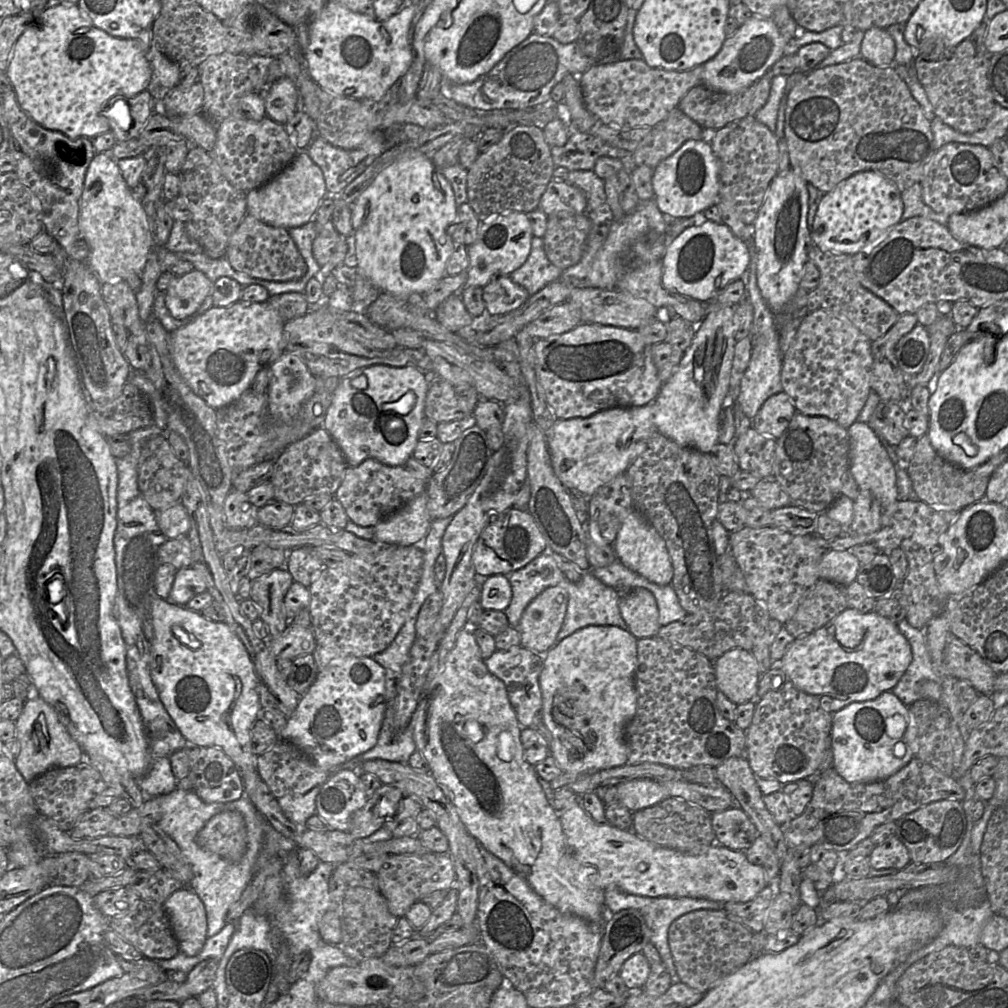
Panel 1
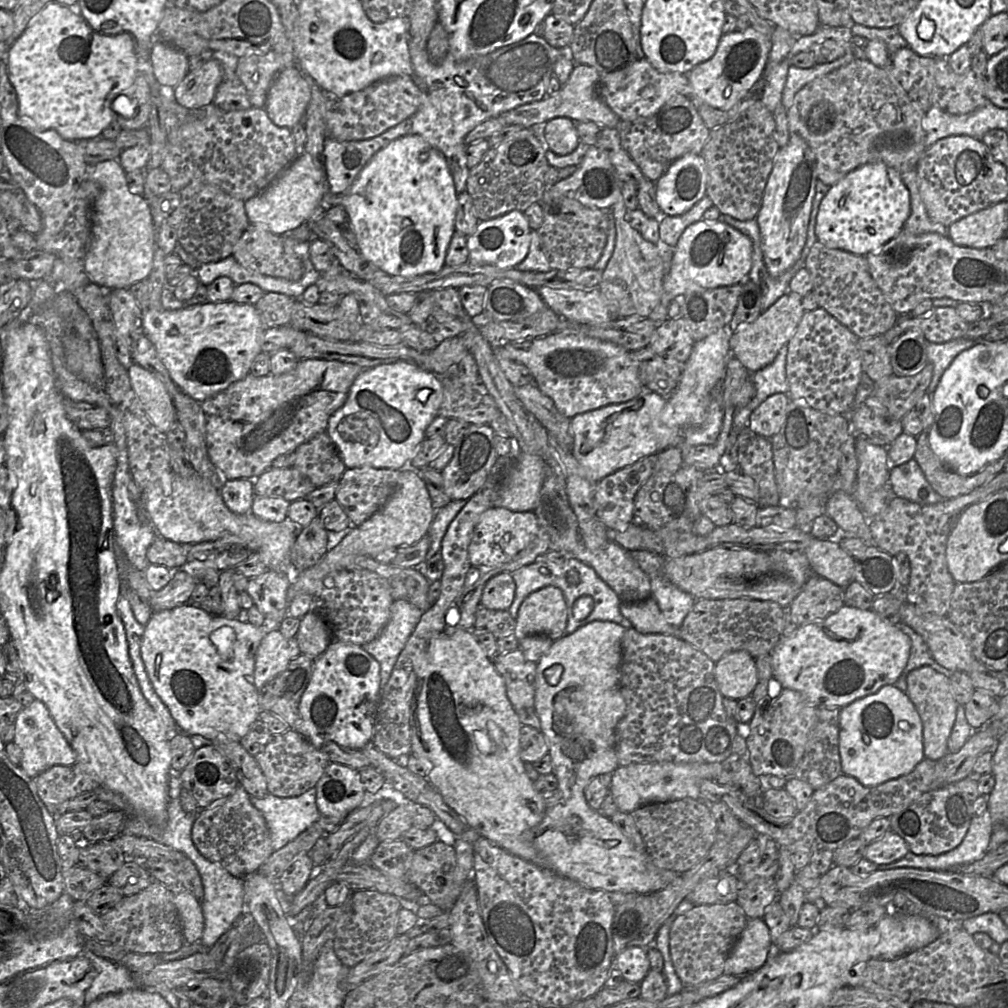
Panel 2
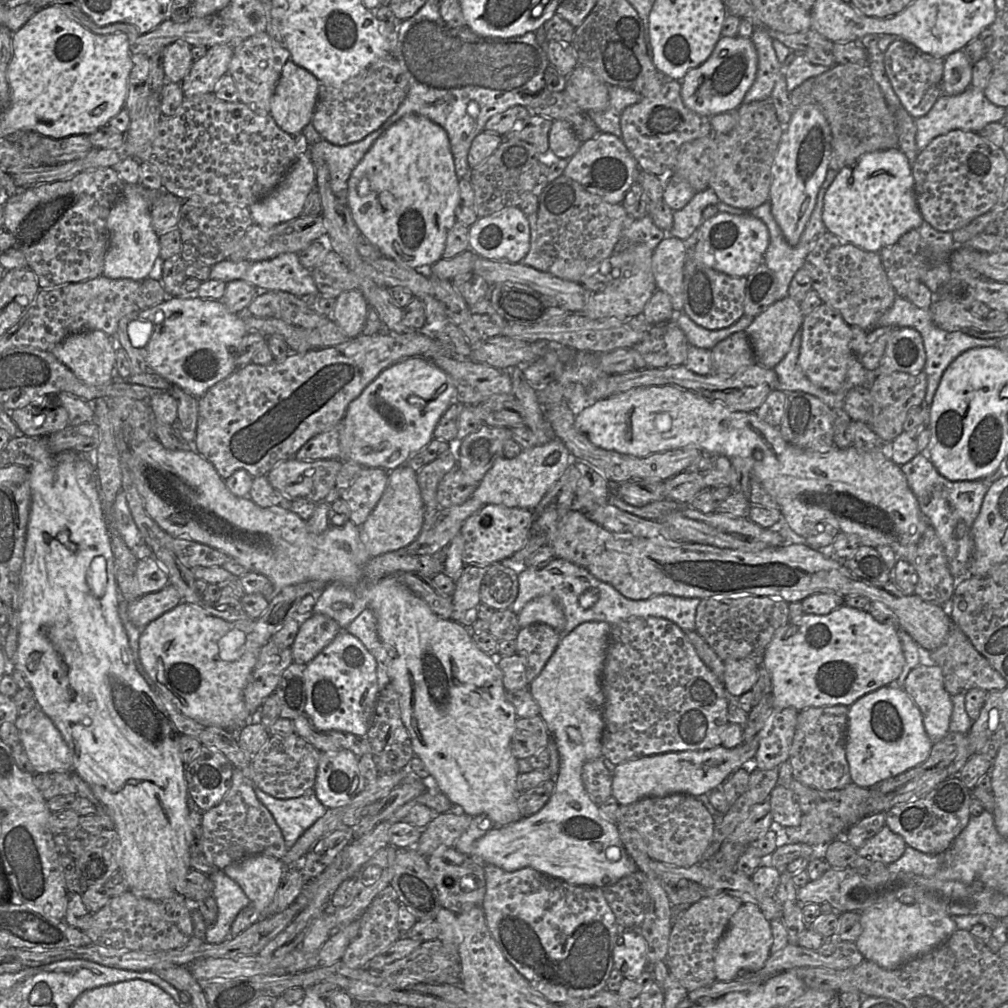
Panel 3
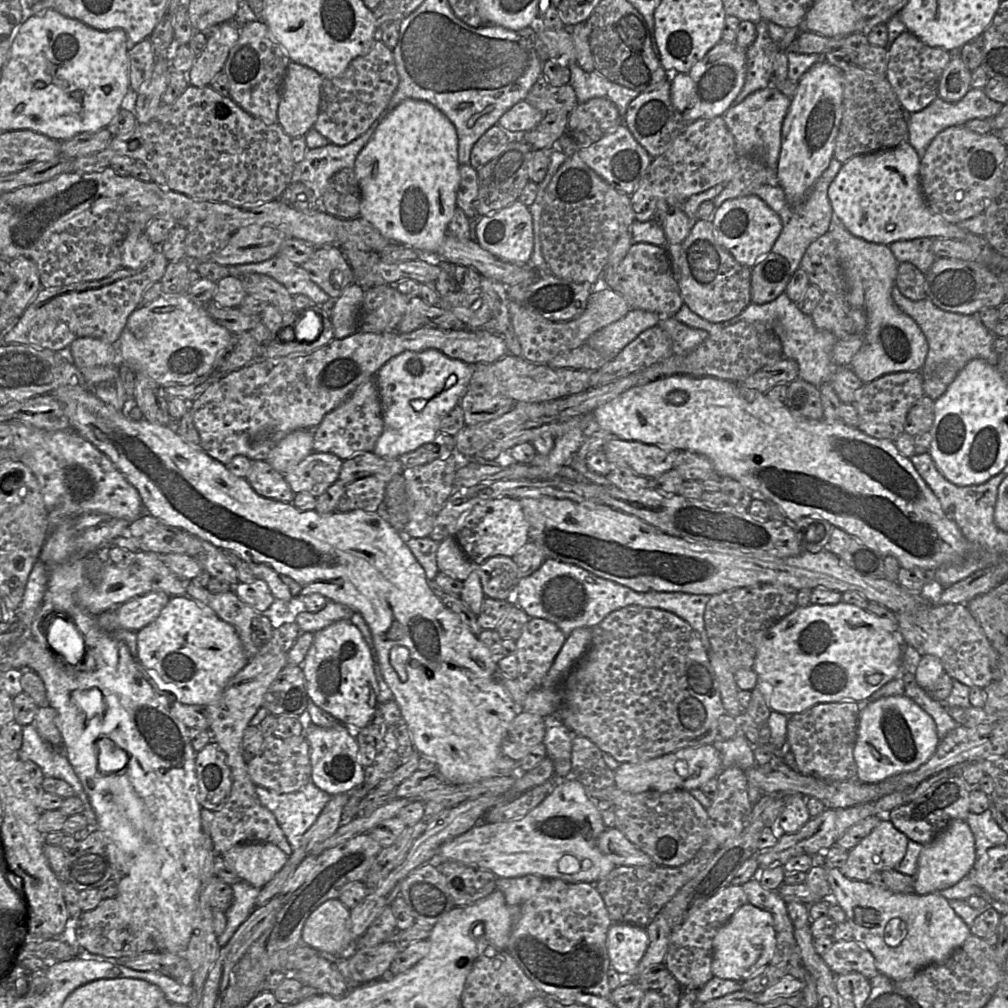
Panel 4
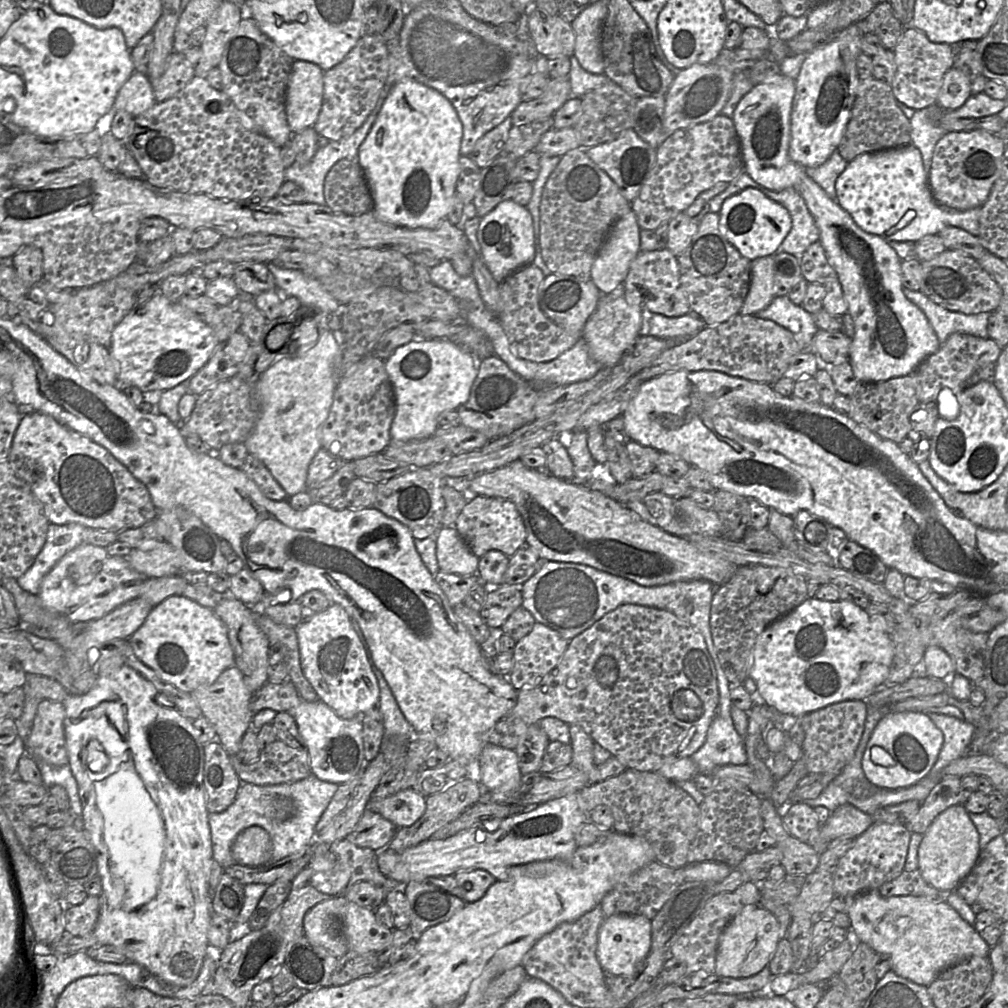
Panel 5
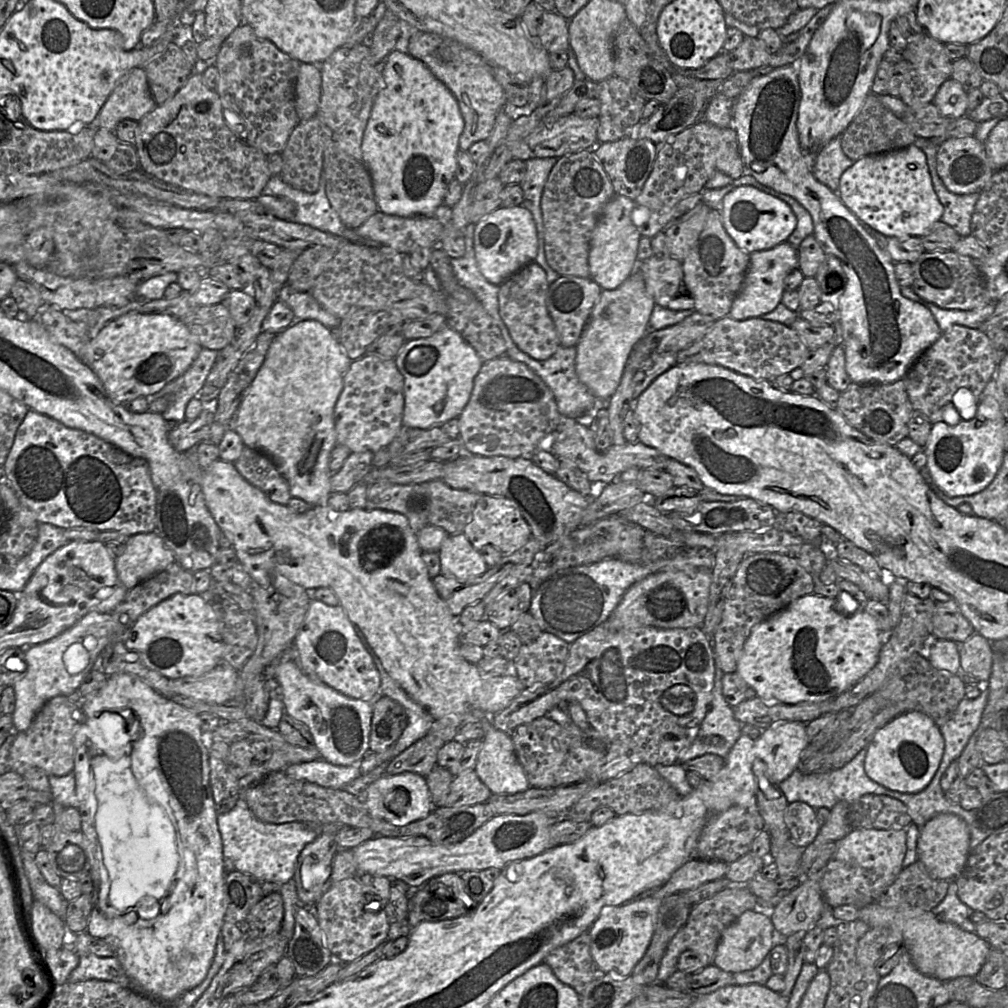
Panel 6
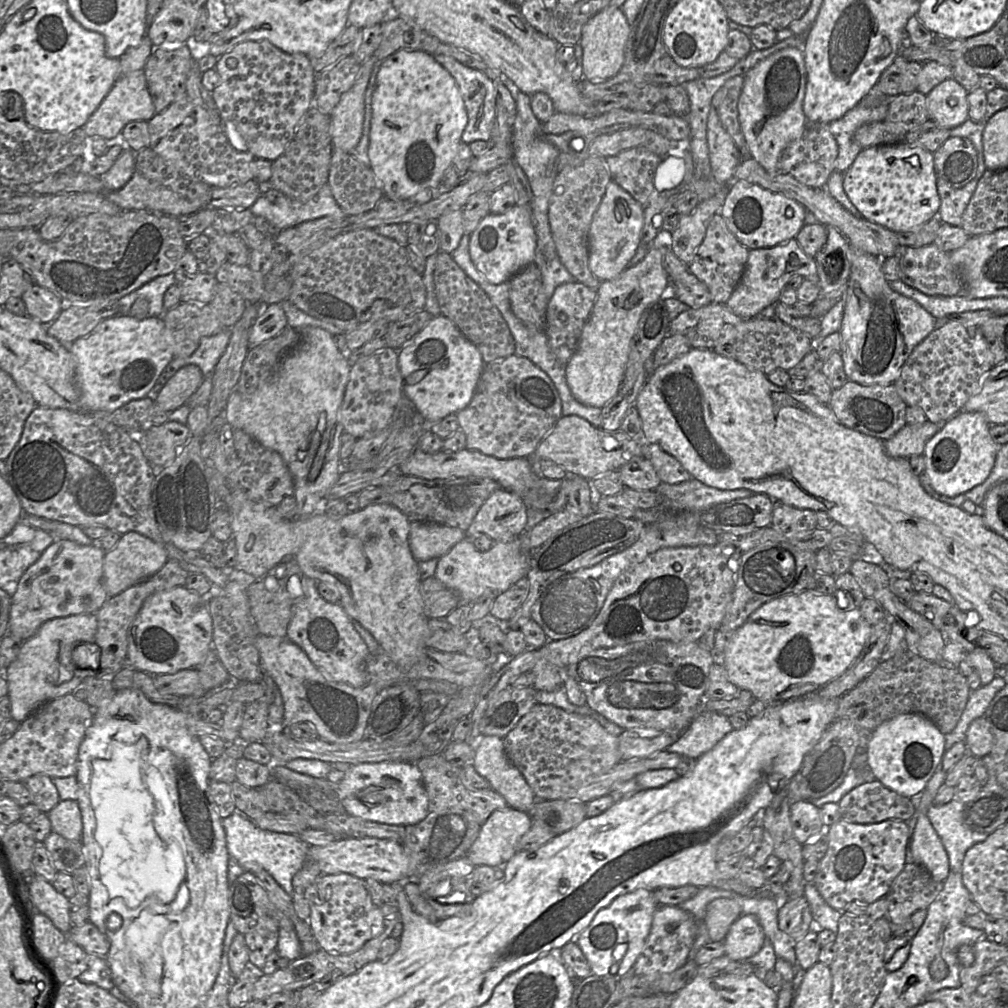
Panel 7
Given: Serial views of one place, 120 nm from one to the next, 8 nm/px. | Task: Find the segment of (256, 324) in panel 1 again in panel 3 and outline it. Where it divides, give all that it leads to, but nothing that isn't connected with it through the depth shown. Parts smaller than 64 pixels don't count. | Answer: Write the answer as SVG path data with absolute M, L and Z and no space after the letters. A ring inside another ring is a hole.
M166 297L162 303L141 310L138 319L133 326L138 327L140 322L152 324L149 341L144 347L150 371L195 398L202 397L209 388L237 369L236 356L248 330L242 315L229 311L221 301Z

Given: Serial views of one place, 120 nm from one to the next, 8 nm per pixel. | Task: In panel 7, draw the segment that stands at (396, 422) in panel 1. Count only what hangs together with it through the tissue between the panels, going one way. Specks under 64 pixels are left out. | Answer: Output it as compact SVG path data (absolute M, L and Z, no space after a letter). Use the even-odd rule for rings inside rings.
M442 314L398 349L403 393L416 405L428 423L457 414L471 402L485 363L478 348Z

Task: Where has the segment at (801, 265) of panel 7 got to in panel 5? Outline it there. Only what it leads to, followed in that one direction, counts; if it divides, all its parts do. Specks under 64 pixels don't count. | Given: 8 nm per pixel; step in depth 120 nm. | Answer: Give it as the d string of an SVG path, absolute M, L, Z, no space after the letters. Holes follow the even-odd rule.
M774 255L764 256L750 262L750 285L739 311L742 316L756 315L775 298L773 294Z

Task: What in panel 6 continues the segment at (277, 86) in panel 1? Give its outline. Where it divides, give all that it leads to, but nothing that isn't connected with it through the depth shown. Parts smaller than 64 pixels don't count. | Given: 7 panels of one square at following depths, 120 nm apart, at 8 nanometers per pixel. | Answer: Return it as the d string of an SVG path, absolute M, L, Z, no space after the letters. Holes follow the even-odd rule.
M301 63L295 83L295 109L300 121L317 114L321 97L320 66Z

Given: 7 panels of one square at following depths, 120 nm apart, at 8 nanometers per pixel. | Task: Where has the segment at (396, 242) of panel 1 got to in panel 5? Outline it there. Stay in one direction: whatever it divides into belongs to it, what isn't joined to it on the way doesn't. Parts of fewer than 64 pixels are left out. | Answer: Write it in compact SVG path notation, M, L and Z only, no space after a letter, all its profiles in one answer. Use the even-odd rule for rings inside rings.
M412 79L396 83L358 150L376 218L410 229L434 229L446 219L456 192L461 139L462 123L445 96Z

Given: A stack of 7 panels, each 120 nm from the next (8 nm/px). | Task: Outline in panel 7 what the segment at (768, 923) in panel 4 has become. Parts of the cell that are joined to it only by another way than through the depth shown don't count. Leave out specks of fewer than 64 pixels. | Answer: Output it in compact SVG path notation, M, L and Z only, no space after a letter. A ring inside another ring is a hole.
M741 915L730 927L723 943L725 956L732 961L746 961L757 954L766 941L764 931L754 915Z

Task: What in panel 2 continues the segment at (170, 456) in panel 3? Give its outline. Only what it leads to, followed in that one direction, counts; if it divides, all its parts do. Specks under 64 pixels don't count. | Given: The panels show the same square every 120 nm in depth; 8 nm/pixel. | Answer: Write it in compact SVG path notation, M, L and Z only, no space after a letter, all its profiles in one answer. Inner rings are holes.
M174 472L164 473L160 479L150 483L145 491L141 492L141 505L148 520L161 538L184 545L214 541L225 535L235 535L240 538L242 546L261 554L262 560L269 570L284 572L292 570L290 553L297 537L295 526L299 527L299 525L291 523L288 517L285 521L276 523L261 520L252 512L241 515L233 513L223 502L220 490L198 474L182 478Z

